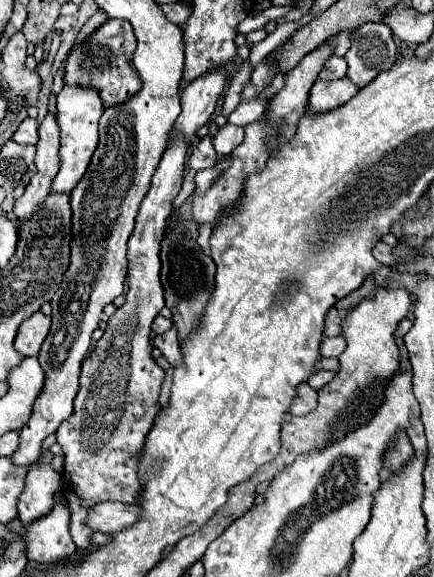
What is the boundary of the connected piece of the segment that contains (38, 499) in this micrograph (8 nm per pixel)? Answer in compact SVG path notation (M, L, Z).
M49 451L43 453L45 461L37 461L27 473L27 485L19 497L19 521L23 527L45 517L53 509L53 495L61 487L61 475L53 471Z

